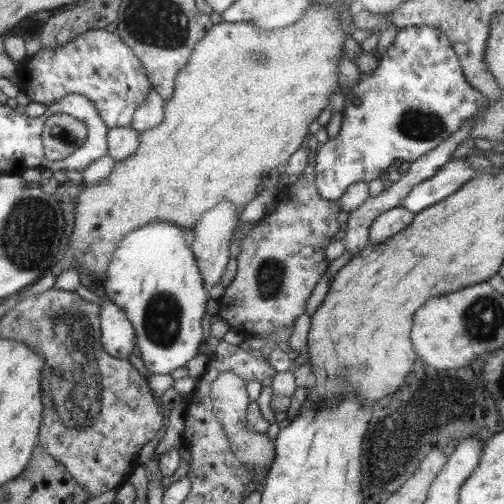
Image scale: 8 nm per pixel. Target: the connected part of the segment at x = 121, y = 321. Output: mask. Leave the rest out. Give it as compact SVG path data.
M100 293L101 343L111 357L129 360L136 346L136 335L126 314Z

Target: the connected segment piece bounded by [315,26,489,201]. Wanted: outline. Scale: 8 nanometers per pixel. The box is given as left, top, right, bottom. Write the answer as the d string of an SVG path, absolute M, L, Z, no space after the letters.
M432 26L406 27L396 34L396 46L390 46L380 57L380 66L371 73L360 72L358 84L346 92L340 132L336 138L317 143L316 187L323 199L338 201L346 188L355 182L380 178L396 160L419 159L464 125L472 115L486 110L489 101L466 80L460 60L448 38Z

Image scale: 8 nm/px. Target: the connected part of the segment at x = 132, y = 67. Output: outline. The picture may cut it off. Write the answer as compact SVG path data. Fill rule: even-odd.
M106 29L88 30L58 48L40 49L19 67L16 75L20 90L31 102L44 106L54 104L68 94L86 96L109 128L130 127L136 108L153 88L134 51L118 34Z

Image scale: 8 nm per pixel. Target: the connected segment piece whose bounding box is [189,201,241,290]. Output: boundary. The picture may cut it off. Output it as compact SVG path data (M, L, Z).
M222 201L212 209L202 214L196 222L196 230L191 238L189 245L192 253L196 257L198 269L204 279L204 287L209 290L212 286L220 282L221 276L225 273L227 264L230 260L230 245L234 238L236 224L240 220L241 213L236 211L236 205L230 201Z

